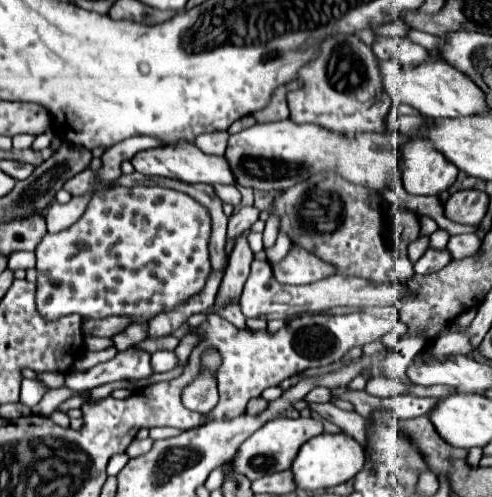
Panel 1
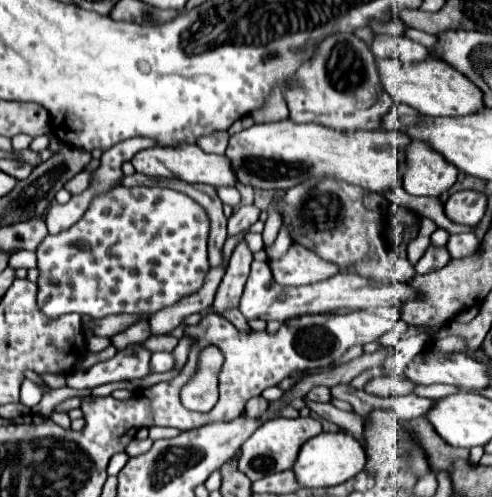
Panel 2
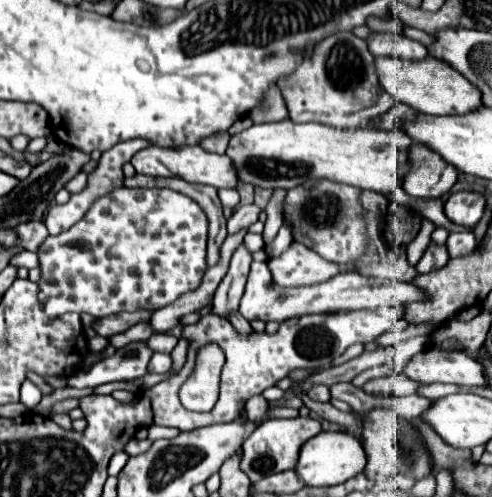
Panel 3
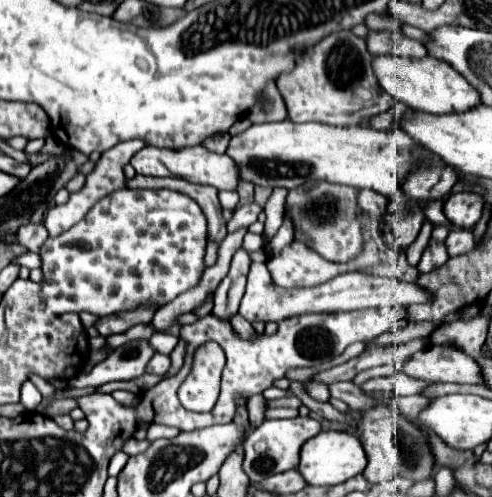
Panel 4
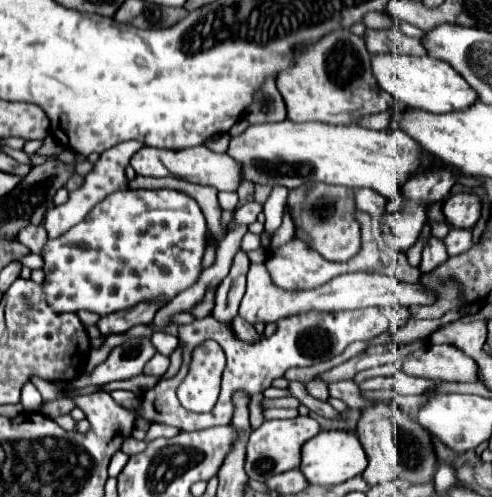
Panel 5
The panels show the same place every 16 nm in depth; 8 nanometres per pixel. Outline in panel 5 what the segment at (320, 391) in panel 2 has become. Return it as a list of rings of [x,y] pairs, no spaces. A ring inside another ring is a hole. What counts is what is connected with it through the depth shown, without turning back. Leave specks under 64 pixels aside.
[[[320,378],[310,380],[310,382],[306,384],[306,388],[308,388],[308,392],[310,392],[314,398],[320,398],[320,400],[326,400],[326,398],[328,398],[328,388],[326,388],[324,380],[320,380]]]

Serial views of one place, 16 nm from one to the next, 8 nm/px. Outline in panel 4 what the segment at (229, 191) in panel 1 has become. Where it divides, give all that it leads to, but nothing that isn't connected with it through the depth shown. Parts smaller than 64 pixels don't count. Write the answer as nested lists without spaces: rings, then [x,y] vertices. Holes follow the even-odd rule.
[[[222,190],[218,194],[218,200],[220,200],[220,206],[222,208],[236,210],[236,206],[238,206],[238,192],[226,192],[226,190]]]

